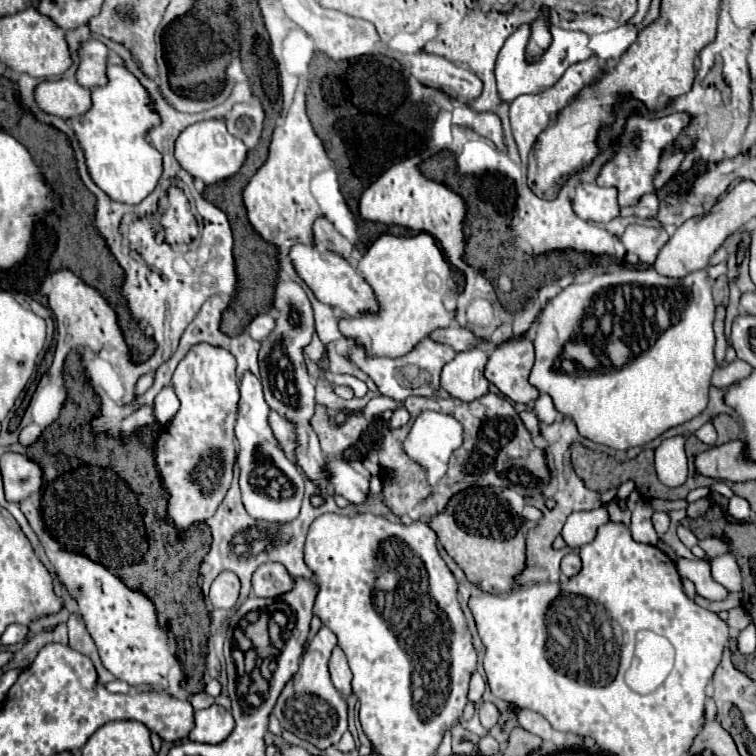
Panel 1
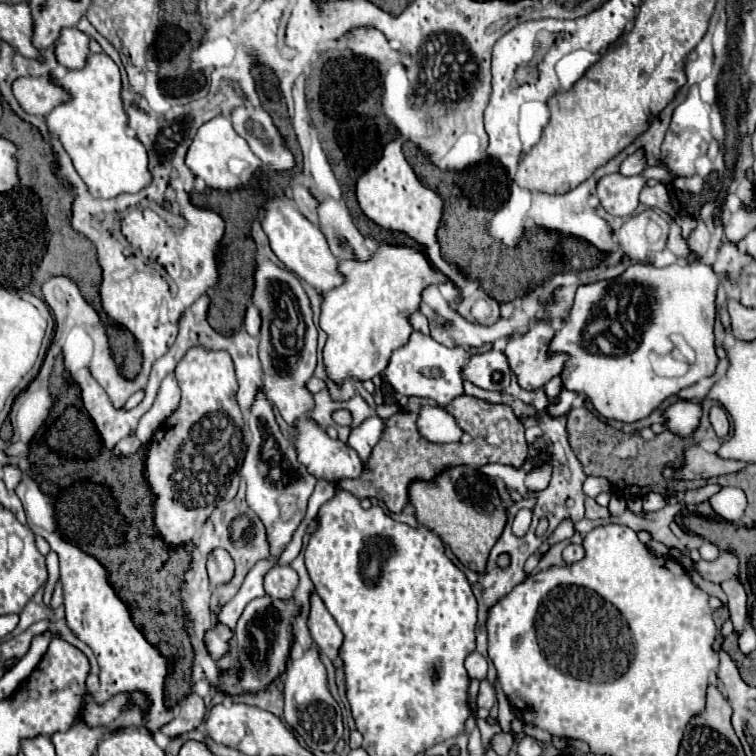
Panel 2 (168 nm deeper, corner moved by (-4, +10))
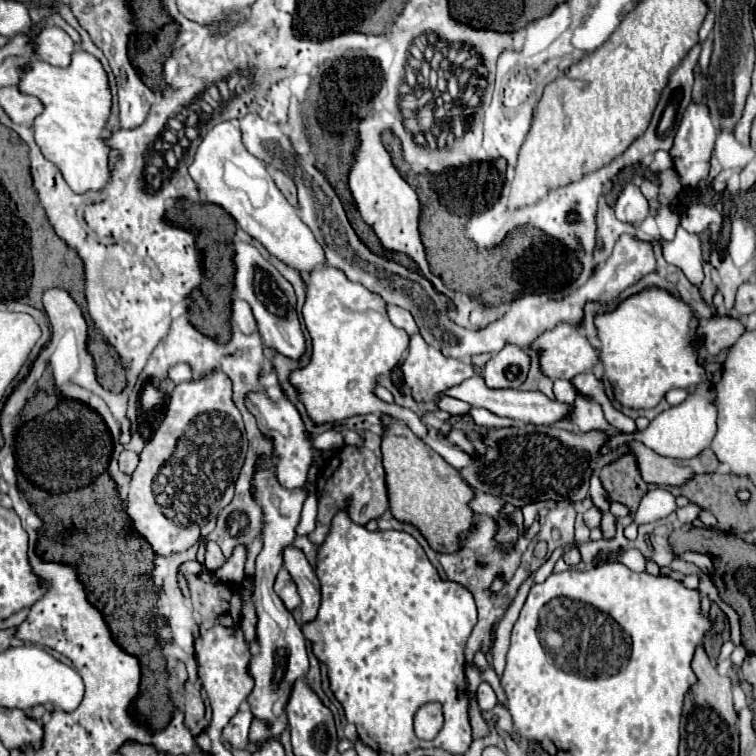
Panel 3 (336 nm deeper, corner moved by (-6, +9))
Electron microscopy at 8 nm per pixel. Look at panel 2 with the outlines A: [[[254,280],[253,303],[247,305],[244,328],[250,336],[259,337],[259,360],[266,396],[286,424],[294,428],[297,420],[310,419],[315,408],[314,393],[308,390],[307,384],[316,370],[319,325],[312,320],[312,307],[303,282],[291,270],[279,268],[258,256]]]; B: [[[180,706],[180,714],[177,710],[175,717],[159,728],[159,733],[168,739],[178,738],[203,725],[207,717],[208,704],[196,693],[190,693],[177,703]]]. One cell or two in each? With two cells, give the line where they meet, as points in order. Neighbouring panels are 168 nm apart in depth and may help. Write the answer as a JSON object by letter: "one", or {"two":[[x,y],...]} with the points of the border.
{"A":{"two":[[253,302],[261,318],[259,336]]},"B":"one"}

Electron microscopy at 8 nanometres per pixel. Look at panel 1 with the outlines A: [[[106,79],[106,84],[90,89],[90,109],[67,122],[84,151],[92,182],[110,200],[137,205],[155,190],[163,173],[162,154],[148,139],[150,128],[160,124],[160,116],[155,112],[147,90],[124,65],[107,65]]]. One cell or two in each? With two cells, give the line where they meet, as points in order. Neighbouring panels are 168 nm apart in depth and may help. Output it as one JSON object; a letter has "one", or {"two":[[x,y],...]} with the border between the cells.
{"A":"one"}

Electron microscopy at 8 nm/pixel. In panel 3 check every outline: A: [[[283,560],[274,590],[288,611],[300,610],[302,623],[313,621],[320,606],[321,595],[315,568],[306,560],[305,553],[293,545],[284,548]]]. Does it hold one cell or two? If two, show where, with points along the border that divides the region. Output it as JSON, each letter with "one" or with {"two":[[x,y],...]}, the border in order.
{"A":{"two":[[283,567],[296,585],[300,599],[299,608]]}}

